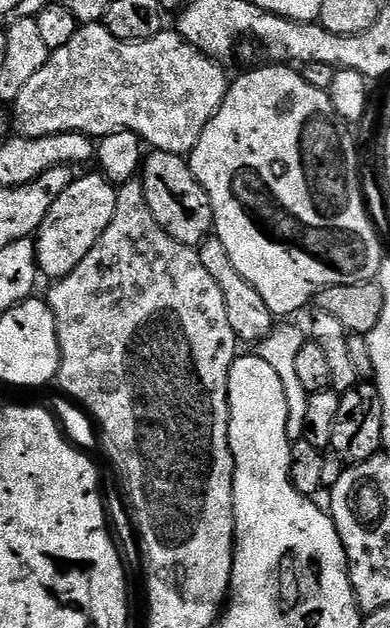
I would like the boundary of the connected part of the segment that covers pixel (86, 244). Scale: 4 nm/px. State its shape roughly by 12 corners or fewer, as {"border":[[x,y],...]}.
{"border":[[75,177],[33,239],[38,273],[68,276],[116,212],[114,183]]}

